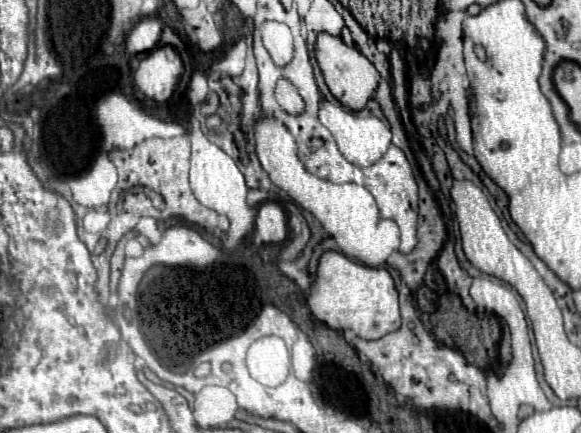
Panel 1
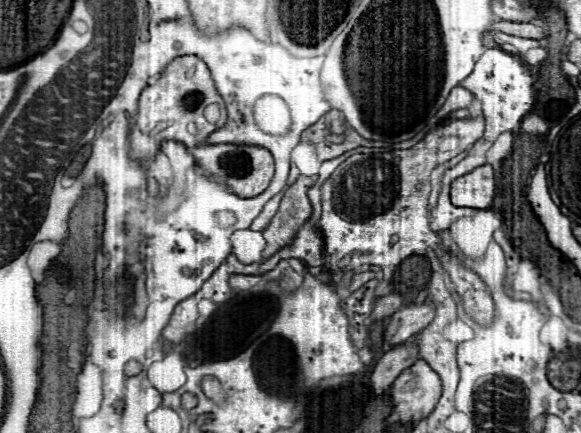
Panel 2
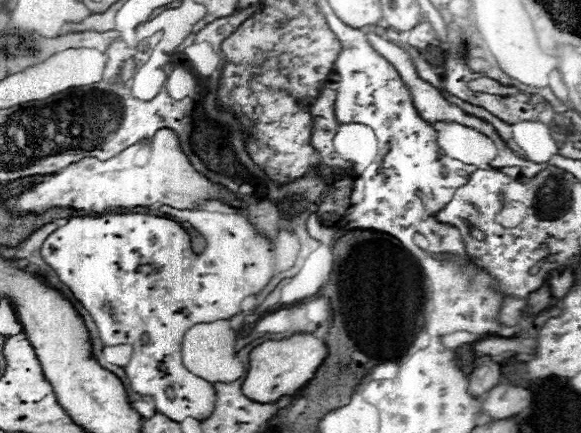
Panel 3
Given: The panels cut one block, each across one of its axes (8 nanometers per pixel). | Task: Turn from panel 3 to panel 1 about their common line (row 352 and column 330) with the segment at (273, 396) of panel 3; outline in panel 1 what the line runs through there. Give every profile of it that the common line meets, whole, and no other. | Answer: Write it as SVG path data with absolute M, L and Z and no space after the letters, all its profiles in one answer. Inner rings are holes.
M326 250L320 256L316 280L308 294L310 312L334 330L354 330L364 340L378 340L386 332L400 328L398 290L386 268L370 268L346 258L342 252Z

